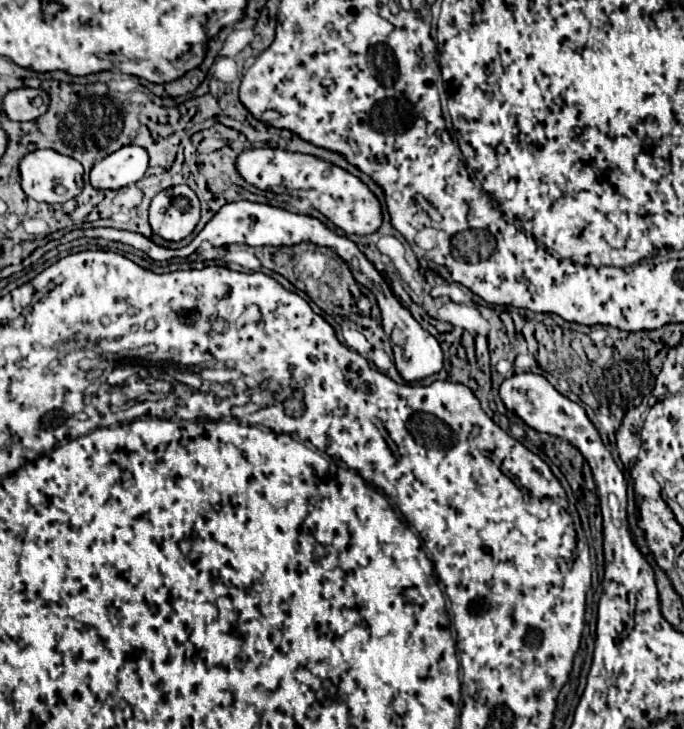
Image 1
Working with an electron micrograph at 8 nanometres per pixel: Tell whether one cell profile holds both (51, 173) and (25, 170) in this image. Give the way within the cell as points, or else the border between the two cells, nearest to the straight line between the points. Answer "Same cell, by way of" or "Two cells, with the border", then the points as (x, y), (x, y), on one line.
Same cell, by way of (38, 174)

